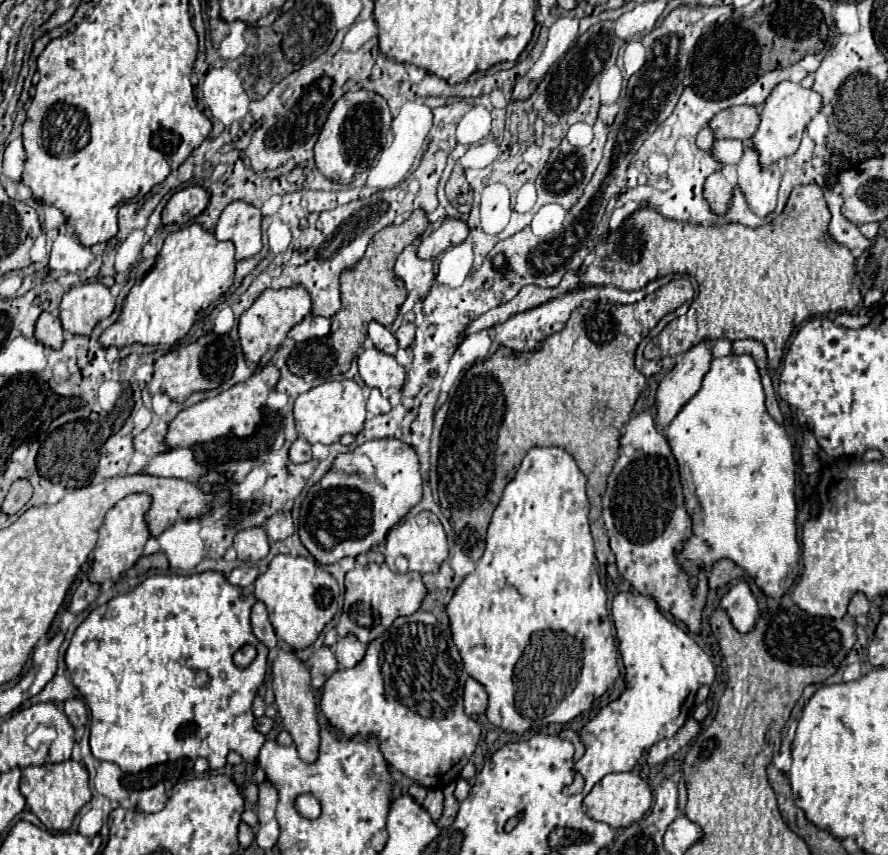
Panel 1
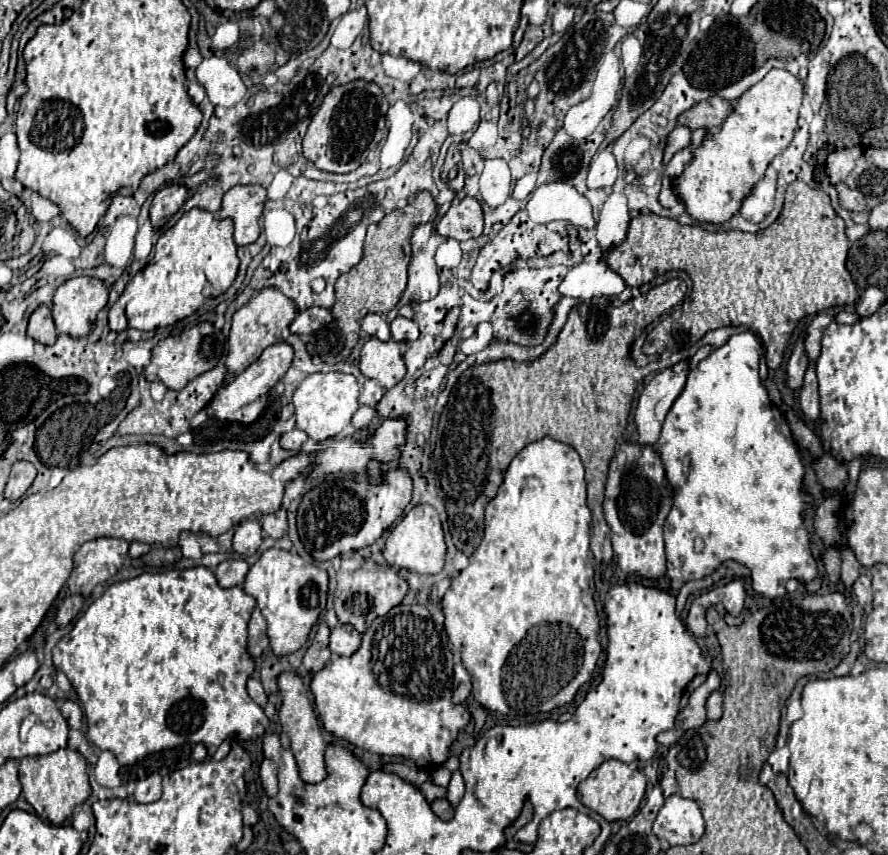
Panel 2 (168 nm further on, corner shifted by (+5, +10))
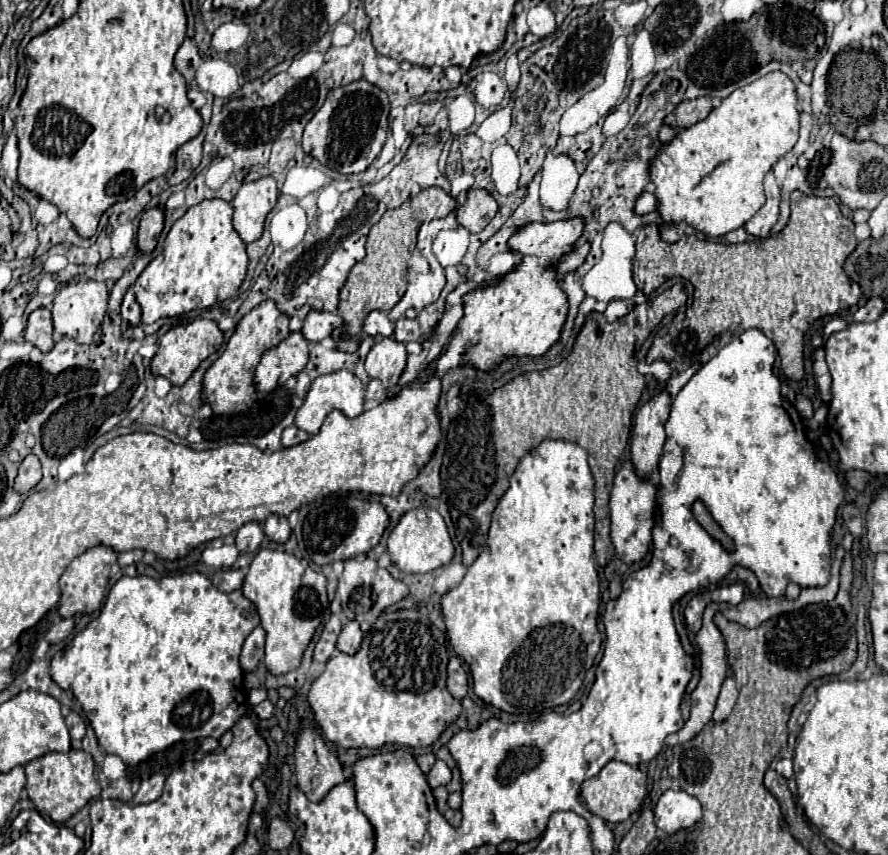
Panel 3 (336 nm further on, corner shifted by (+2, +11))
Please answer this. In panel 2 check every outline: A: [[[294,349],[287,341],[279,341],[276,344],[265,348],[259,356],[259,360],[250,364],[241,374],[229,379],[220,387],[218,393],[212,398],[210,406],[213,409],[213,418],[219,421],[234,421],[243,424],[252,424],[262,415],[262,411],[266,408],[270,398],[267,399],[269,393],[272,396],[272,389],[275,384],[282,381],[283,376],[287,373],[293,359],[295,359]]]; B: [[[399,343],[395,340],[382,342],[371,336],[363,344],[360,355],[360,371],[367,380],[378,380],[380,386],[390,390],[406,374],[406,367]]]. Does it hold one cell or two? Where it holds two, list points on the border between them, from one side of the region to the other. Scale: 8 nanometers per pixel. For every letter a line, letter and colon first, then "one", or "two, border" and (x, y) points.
A: one
B: one

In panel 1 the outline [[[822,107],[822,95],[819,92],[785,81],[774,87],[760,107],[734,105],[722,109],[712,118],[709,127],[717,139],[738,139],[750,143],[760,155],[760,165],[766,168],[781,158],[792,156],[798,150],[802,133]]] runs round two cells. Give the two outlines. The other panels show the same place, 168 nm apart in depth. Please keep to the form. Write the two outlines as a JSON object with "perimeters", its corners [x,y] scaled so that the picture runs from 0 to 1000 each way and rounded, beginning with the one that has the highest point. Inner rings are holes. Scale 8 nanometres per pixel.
{"perimeters":[[[[887,95],[873,101],[856,124],[857,142],[845,165],[856,181],[856,193],[863,196],[880,185],[892,182],[900,173],[903,156],[926,125],[926,111],[914,103],[904,103],[901,98]]],[[[827,123],[809,131],[798,149],[807,163],[831,163],[845,167],[856,142],[856,125]]]]}

